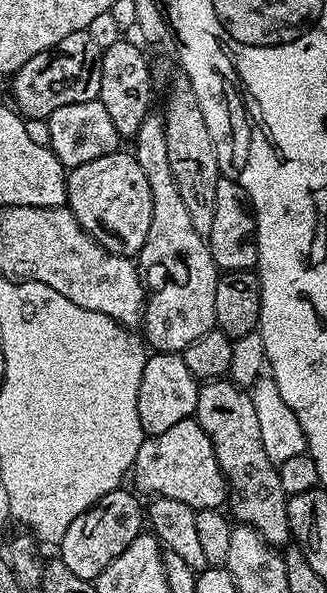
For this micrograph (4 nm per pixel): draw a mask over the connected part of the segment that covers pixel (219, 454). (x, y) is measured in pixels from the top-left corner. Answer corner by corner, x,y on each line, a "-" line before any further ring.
228,379
206,381
197,391
195,419
199,427
207,431
207,439
211,439
215,447
215,459
219,459
219,467
225,473
227,509
232,520
259,531
269,545
289,545
289,497
283,491
283,483
279,483
277,465
267,457
266,448
263,447
259,418
250,394

